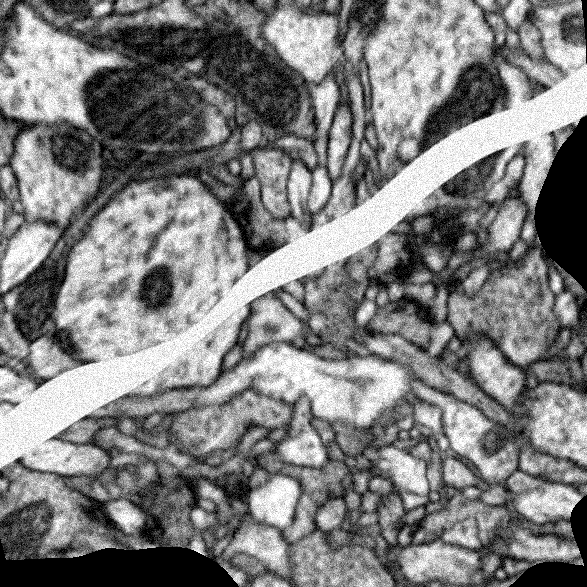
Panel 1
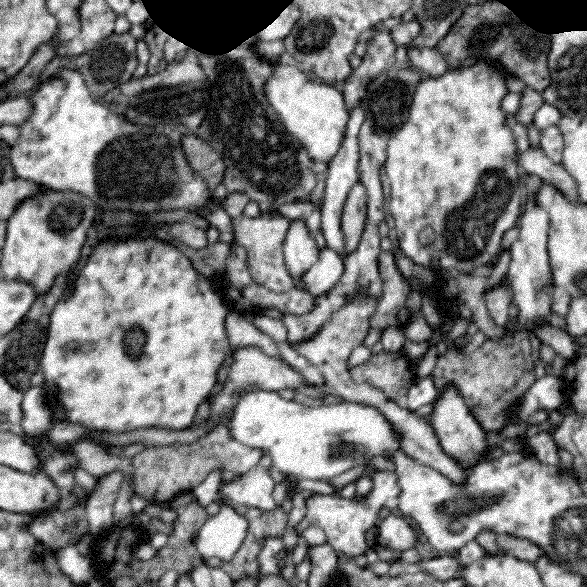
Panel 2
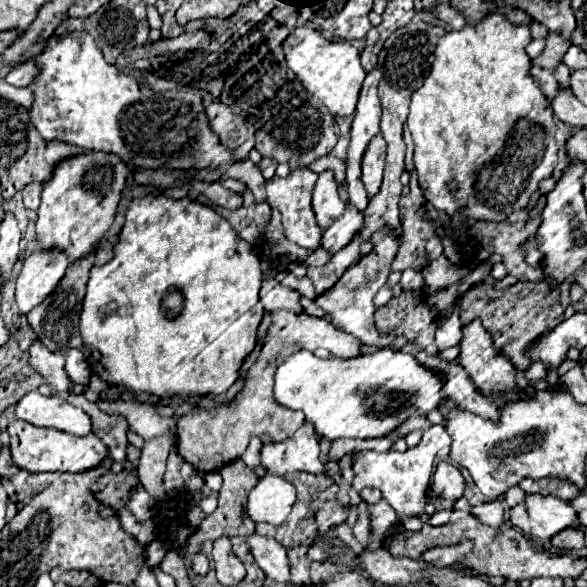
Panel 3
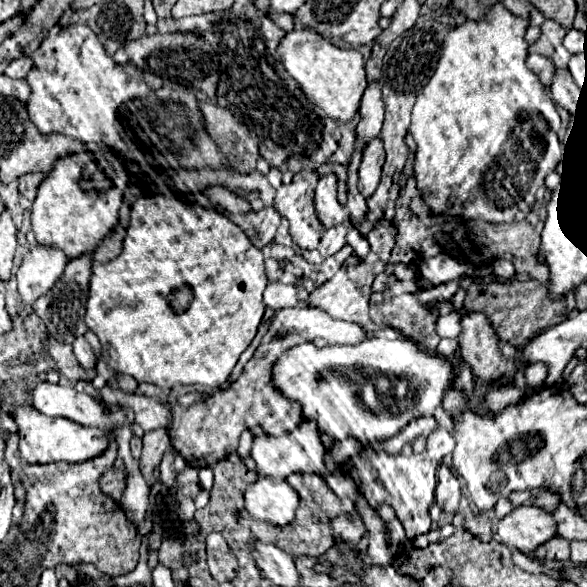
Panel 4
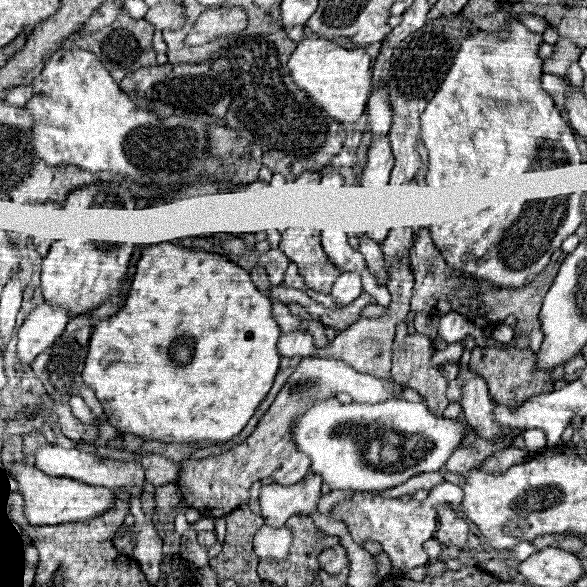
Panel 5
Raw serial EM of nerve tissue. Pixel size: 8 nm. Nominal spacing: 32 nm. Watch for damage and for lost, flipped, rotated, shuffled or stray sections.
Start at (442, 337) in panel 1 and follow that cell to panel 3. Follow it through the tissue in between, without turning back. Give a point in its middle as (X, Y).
(448, 335)

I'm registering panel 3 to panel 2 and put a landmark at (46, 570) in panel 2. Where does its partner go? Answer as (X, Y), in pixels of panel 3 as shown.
(106, 531)

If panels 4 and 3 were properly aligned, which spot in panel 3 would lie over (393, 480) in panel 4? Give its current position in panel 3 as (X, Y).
(384, 469)

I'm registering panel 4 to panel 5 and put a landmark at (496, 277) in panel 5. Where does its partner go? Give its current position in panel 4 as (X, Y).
(485, 217)

